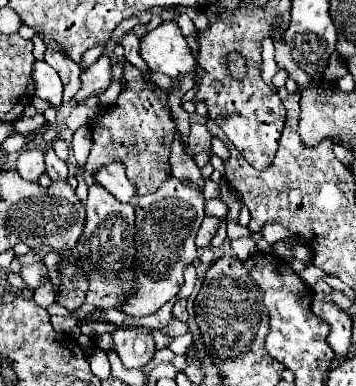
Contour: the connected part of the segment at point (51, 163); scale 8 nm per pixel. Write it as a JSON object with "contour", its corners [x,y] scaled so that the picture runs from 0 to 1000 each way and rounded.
{"contour":[[[146,386],[124,391],[124,407],[129,407],[129,453],[135,453],[146,469],[163,469],[163,464],[185,464],[185,459],[191,459],[185,417],[163,412]]]}

